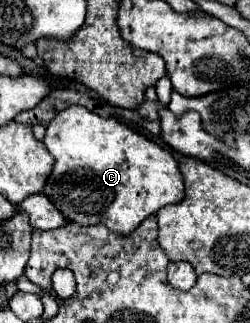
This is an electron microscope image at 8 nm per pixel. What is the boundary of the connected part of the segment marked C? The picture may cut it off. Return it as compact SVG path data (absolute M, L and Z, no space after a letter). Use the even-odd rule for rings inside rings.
M84 106L60 112L46 128L44 144L56 158L44 194L70 222L104 224L118 234L130 234L144 218L184 198L184 180L168 150Z

